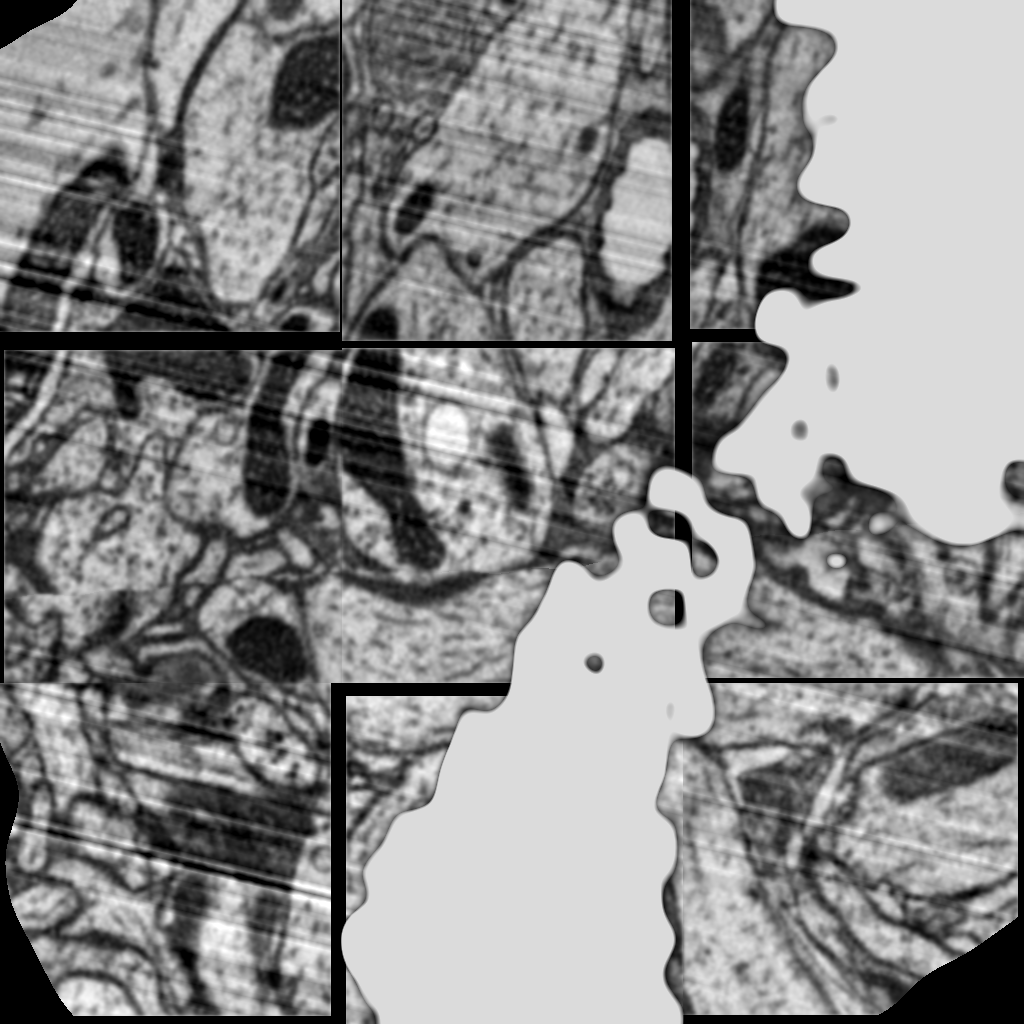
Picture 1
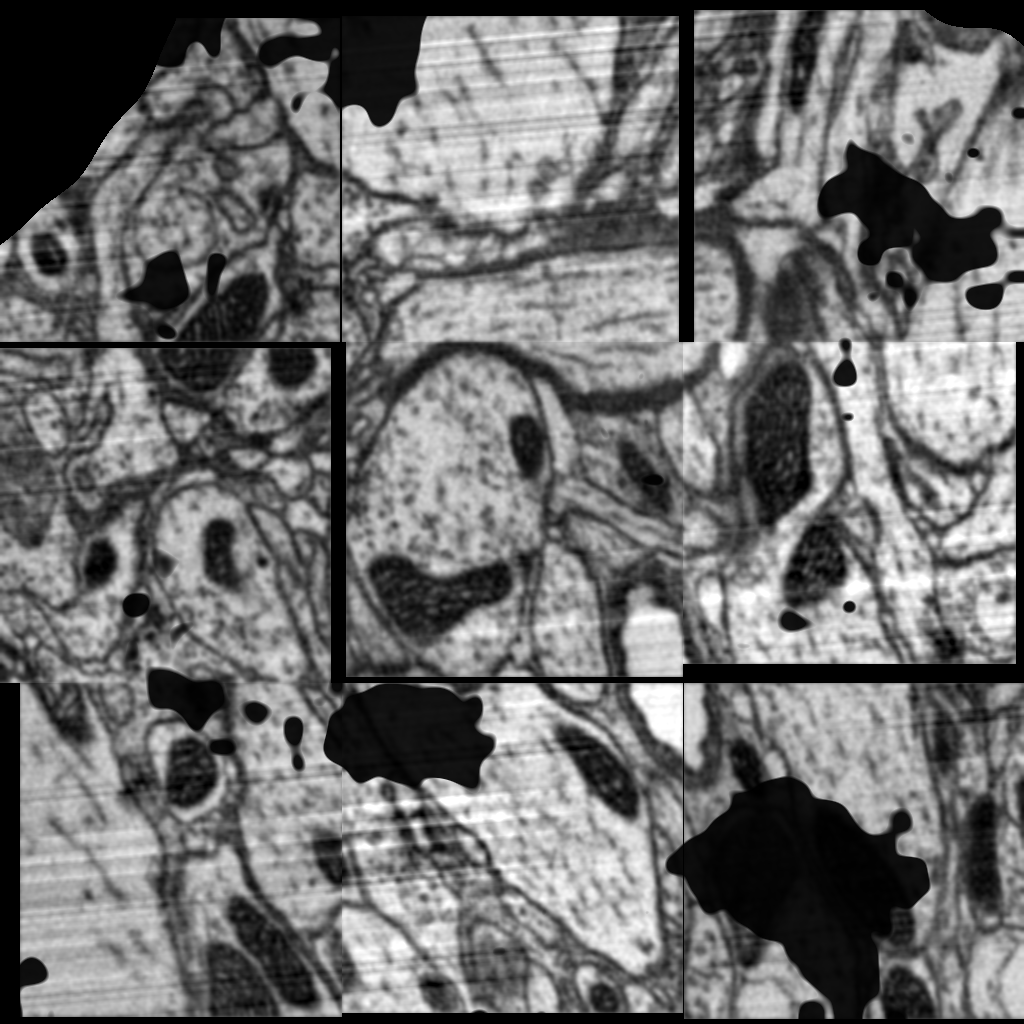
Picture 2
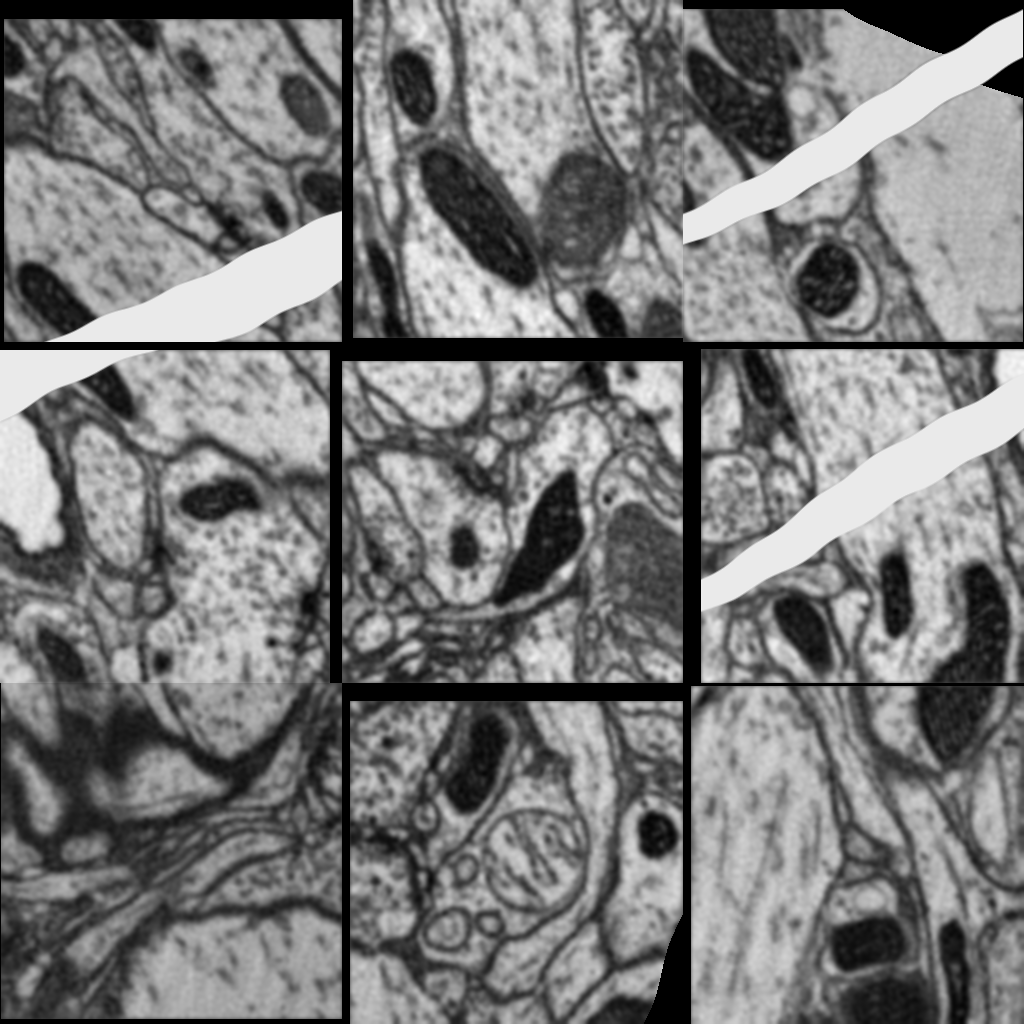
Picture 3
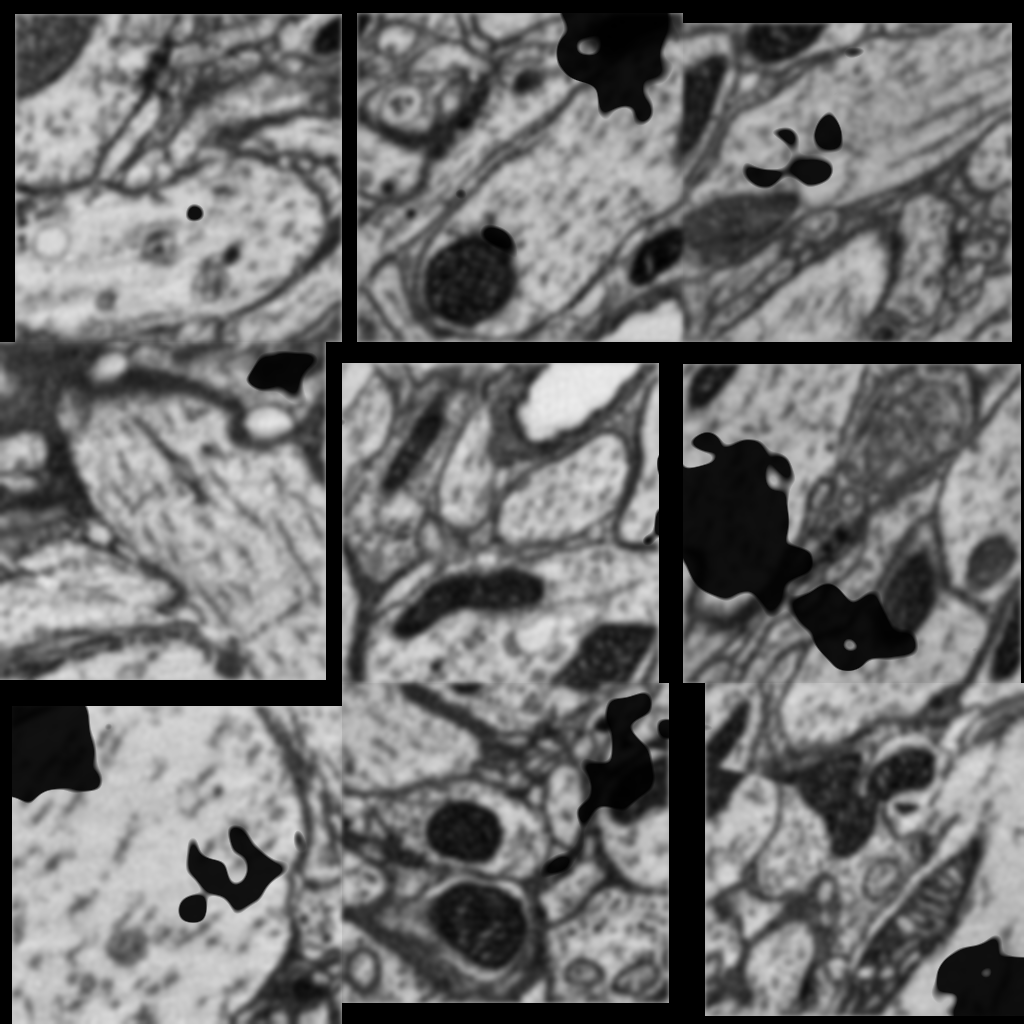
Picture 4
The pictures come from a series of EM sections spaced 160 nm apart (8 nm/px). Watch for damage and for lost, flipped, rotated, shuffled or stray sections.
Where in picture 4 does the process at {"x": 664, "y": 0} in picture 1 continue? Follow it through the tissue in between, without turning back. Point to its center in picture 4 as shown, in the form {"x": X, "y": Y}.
{"x": 762, "y": 260}

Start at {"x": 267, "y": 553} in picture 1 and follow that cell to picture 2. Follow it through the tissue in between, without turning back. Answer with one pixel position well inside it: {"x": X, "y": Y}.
{"x": 293, "y": 475}

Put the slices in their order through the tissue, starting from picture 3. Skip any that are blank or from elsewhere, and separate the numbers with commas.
3, 2, 4, 1

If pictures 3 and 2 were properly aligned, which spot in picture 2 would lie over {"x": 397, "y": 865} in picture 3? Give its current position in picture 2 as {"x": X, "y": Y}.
{"x": 315, "y": 233}

